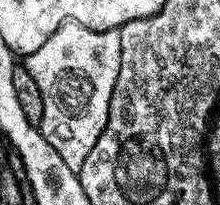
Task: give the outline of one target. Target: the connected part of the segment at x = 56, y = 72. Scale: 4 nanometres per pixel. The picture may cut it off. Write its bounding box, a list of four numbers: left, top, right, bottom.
[24,24,120,170]

